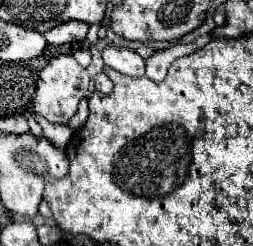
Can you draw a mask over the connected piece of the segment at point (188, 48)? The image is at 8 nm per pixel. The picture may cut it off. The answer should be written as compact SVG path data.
M200 36L200 38L198 38L196 42L192 42L192 44L186 44L186 46L176 44L176 46L170 46L170 48L166 48L166 50L154 52L154 54L146 60L146 76L148 76L150 80L156 80L156 82L164 80L164 78L166 78L166 72L168 72L168 68L170 68L170 64L172 64L174 60L178 60L180 56L192 54L194 50L200 50L202 46L208 44L208 40L210 40L210 36Z

